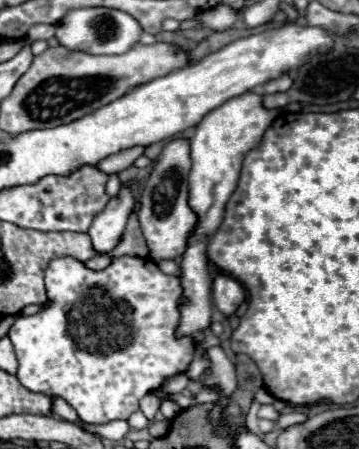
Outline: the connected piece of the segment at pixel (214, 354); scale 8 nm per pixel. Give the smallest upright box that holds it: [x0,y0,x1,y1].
[173,347,237,411]

